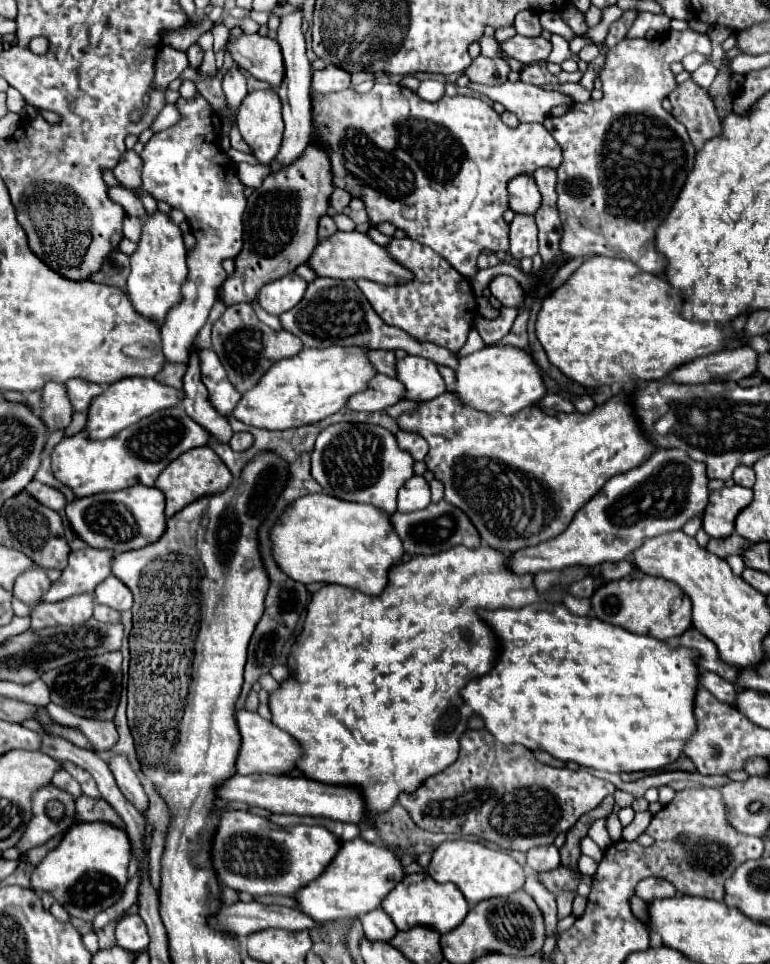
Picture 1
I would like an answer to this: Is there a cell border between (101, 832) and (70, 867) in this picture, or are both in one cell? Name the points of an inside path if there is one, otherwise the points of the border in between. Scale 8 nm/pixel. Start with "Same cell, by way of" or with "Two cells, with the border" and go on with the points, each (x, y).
Same cell, by way of (81, 856)

